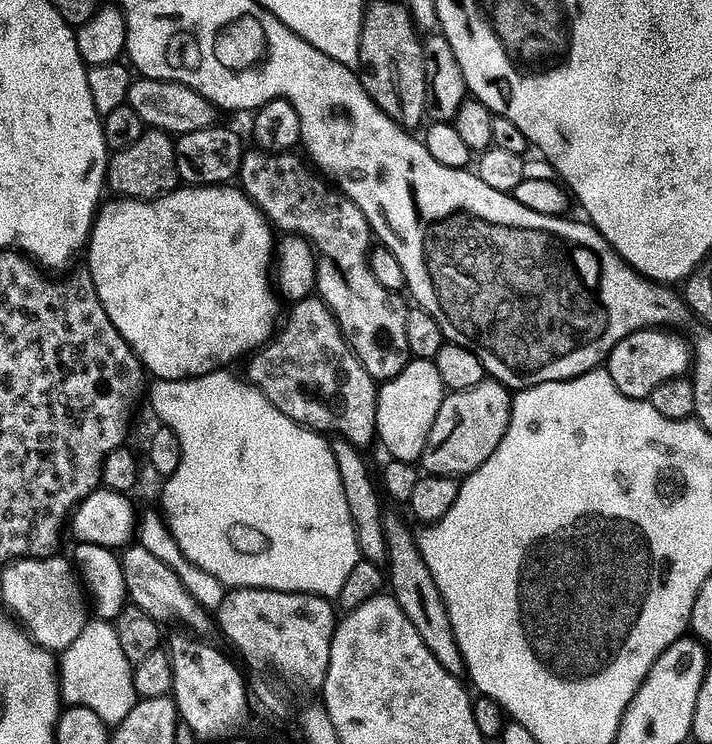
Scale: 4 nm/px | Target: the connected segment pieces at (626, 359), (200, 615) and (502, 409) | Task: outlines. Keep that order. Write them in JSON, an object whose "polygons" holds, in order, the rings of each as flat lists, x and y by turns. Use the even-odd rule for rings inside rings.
{"polygons":[[[647,328,630,334,614,346,606,361,606,371,614,378,614,386,626,394,626,398,648,400,662,386,671,380,687,377,694,367,692,345,683,335,662,328]],[[141,546,129,547,123,553,122,561,125,586,128,591,127,599,142,610,146,610,146,614,150,614,150,618,161,622,177,620,178,623,185,624,188,628,193,628,193,630,188,630,196,634,204,634,200,632,208,632,211,628,213,631,214,620,210,612,188,593,186,586,180,581,174,569,171,569,164,562,160,562,158,558,150,554,149,550]],[[486,378,478,386,472,387,468,391,449,393,429,434,427,446,420,459,421,469,427,475,466,478,483,468,490,457,497,455,501,449,502,438,505,437,506,430,509,429,512,417,513,399,511,389,491,378]]]}

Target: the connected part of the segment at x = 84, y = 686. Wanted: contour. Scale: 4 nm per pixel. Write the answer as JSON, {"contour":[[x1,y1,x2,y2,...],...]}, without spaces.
{"contour":[[91,619,73,646,61,653,58,671,63,703,69,707,84,706,96,712,102,723,110,728,124,722,140,701,134,665,123,653,115,625,109,621]]}

